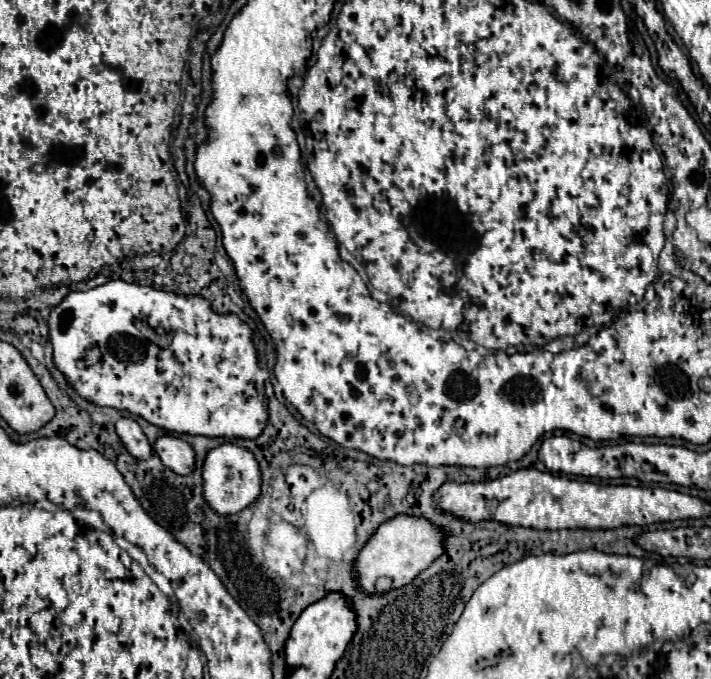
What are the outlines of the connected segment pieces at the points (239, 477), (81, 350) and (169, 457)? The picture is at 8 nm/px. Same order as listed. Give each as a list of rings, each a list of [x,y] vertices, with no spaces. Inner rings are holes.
[[[224,443],[212,449],[202,465],[202,489],[204,501],[216,511],[218,515],[234,515],[240,513],[244,507],[254,503],[260,495],[260,467],[254,455],[248,449],[242,449],[234,443]]]
[[[108,281],[100,287],[88,289],[88,291],[72,291],[68,293],[56,307],[52,307],[50,317],[48,317],[48,343],[52,345],[52,359],[54,367],[62,371],[66,381],[74,387],[74,391],[84,397],[86,401],[94,405],[104,405],[104,407],[114,407],[120,411],[130,411],[134,415],[140,415],[148,423],[174,431],[174,433],[188,433],[188,435],[204,435],[204,437],[228,437],[228,439],[256,439],[268,421],[268,407],[266,407],[266,397],[258,393],[258,385],[264,385],[264,373],[258,367],[256,361],[256,351],[252,345],[252,331],[248,329],[246,323],[242,323],[236,315],[216,315],[210,309],[210,303],[202,297],[182,297],[174,293],[166,293],[160,289],[152,287],[140,287],[140,285],[130,285],[126,281]]]
[[[170,435],[158,437],[154,443],[154,451],[160,457],[160,461],[178,475],[188,475],[194,469],[194,451],[182,439]]]

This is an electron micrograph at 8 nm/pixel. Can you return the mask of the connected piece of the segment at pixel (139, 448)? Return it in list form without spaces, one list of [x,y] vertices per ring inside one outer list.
[[[122,417],[116,423],[116,433],[120,435],[120,441],[124,443],[124,447],[128,447],[128,453],[134,459],[148,459],[150,457],[150,443],[134,419]]]

